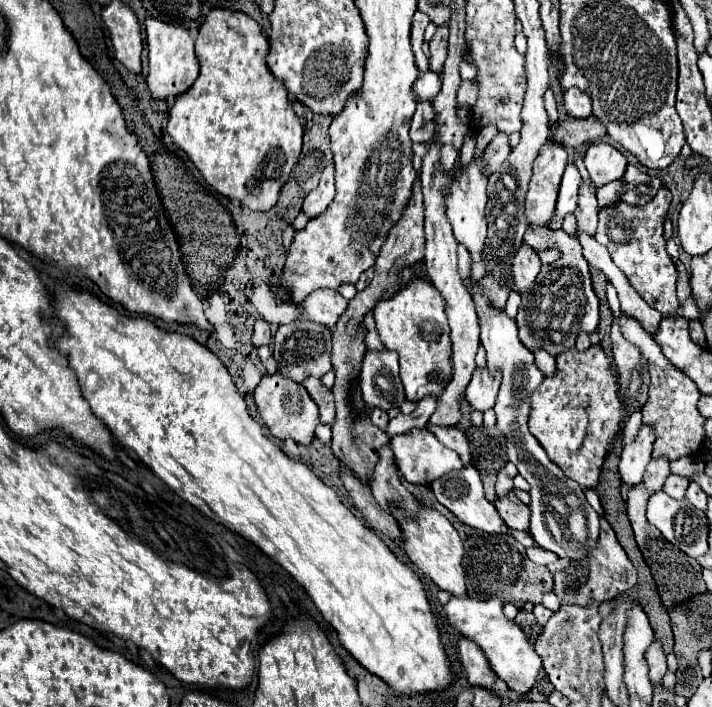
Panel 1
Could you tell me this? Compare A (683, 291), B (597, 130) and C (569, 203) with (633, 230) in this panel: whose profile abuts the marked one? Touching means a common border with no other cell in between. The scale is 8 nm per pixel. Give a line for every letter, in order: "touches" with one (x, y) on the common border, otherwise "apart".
A: touches (675, 284)
B: apart
C: apart

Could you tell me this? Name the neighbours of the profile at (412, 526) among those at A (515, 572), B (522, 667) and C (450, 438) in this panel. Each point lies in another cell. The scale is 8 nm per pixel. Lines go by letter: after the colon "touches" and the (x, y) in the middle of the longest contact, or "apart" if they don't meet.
A: touches (463, 556)
B: touches (460, 596)
C: apart

